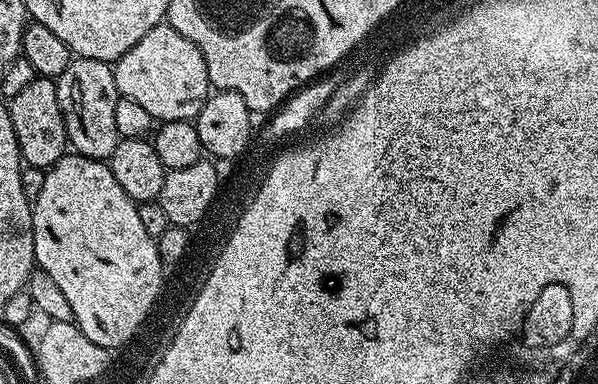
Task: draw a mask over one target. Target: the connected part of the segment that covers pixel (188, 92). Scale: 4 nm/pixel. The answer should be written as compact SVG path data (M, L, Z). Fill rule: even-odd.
M166 22L154 26L154 30L150 30L150 34L146 34L146 38L142 38L142 42L138 42L126 54L122 54L122 58L115 61L114 71L117 93L134 102L139 102L156 122L166 120L195 121L197 114L202 110L202 106L210 95L206 62L198 50L198 46L194 46L191 38L184 35L181 29L172 28Z

